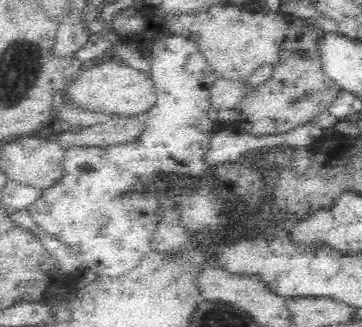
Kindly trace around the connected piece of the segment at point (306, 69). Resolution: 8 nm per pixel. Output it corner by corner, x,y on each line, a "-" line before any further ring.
291,20
286,40
282,43
280,60
272,76
258,85
236,107
238,118
243,120
242,130
257,140
288,133
298,126
306,126
328,108
339,86
323,72
318,58
316,41
323,31

